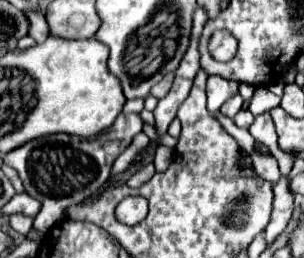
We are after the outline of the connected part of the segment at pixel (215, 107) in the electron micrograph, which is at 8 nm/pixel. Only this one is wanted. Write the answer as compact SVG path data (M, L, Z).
M210 76L208 78L208 86L206 86L206 94L208 94L208 108L214 112L220 110L220 106L234 98L238 94L238 84L226 78L218 78L218 76Z

